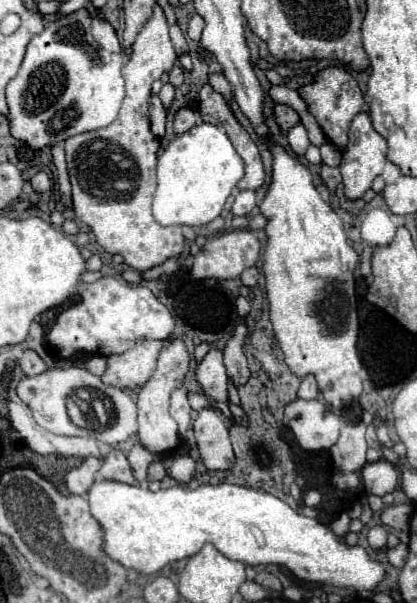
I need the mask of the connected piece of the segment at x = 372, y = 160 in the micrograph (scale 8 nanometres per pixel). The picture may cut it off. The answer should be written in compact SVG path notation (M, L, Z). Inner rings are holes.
M369 114L355 116L351 122L351 130L349 130L349 144L347 144L343 158L341 158L341 164L339 164L347 200L357 200L371 188L373 178L383 172L383 166L387 162L385 152L387 152L387 142L385 142L385 138L381 138L381 134L377 134L373 130Z

